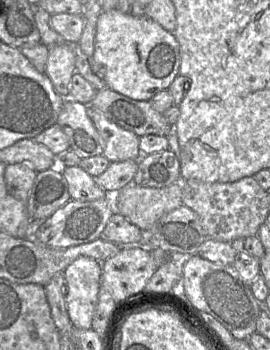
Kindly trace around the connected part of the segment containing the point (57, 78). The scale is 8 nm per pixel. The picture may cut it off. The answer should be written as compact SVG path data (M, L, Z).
M64 42L49 48L45 74L51 80L55 91L65 99L69 98L70 81L76 71L75 58L77 44Z

